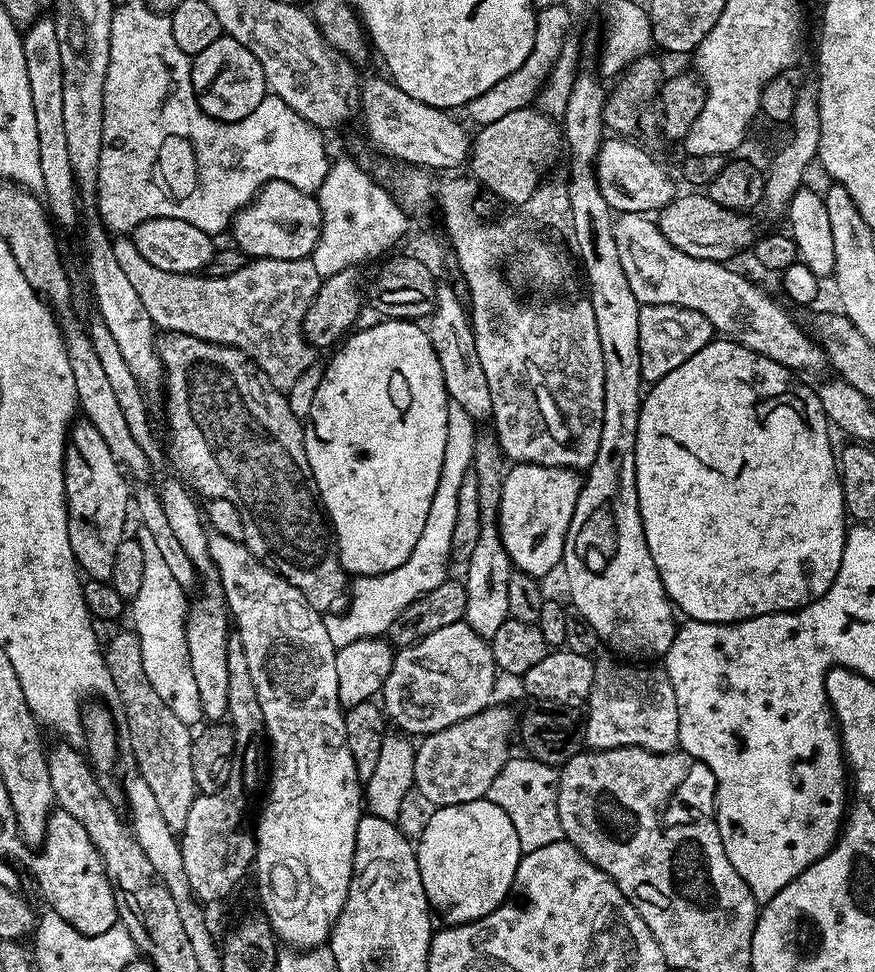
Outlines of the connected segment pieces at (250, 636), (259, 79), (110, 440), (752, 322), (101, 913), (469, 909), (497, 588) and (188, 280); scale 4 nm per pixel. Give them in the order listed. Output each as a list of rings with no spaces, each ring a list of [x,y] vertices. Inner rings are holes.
[[[213,531],[208,538],[209,556],[217,570],[220,586],[224,591],[224,598],[229,613],[234,617],[234,632],[246,650],[246,662],[250,666],[250,678],[254,678],[254,690],[258,690],[258,706],[262,706],[264,715],[264,731],[270,741],[270,752],[276,755],[276,765],[272,768],[272,785],[268,788],[268,805],[264,813],[259,813],[258,823],[254,828],[256,838],[256,859],[254,861],[254,876],[256,872],[256,888],[260,891],[260,904],[263,915],[268,918],[268,925],[276,933],[277,941],[288,943],[292,950],[307,950],[321,947],[331,937],[332,927],[336,919],[344,912],[344,903],[350,890],[352,881],[352,863],[356,853],[356,835],[358,822],[362,815],[362,782],[356,773],[354,758],[350,754],[350,746],[346,742],[346,722],[344,721],[345,709],[340,707],[338,698],[338,666],[336,665],[336,647],[330,642],[330,634],[326,634],[324,616],[290,582],[283,580],[274,570],[267,568],[252,553],[243,542],[234,538],[226,538]]]
[[[222,34],[211,46],[206,46],[197,56],[191,57],[192,62],[192,85],[198,106],[210,118],[222,122],[238,122],[246,118],[246,114],[254,114],[266,94],[264,83],[264,71],[233,36]]]
[[[83,327],[63,329],[64,345],[70,358],[70,370],[74,373],[74,390],[76,391],[76,402],[79,411],[84,412],[83,419],[102,434],[102,442],[110,446],[110,454],[122,465],[133,477],[144,476],[150,472],[147,456],[142,452],[142,447],[138,446],[134,437],[130,434],[129,423],[126,422],[123,409],[119,406],[117,396],[113,393],[113,388],[109,385],[105,371],[102,370],[101,363],[91,345],[91,338]]]
[[[621,212],[615,217],[612,225],[614,238],[618,242],[618,259],[622,262],[622,270],[626,270],[626,279],[630,282],[630,290],[634,290],[634,298],[638,298],[641,306],[646,304],[673,304],[690,310],[698,310],[710,318],[713,329],[721,337],[736,340],[750,350],[791,368],[797,374],[804,372],[820,372],[825,370],[824,350],[807,331],[800,329],[800,324],[779,304],[771,300],[756,284],[751,284],[744,276],[739,276],[727,263],[718,260],[699,260],[690,258],[690,254],[682,254],[670,242],[666,242],[660,233],[659,223],[655,219],[639,212]]]
[[[59,810],[53,811],[46,822],[44,843],[38,855],[40,856],[36,857],[30,866],[30,872],[40,883],[40,892],[48,899],[47,907],[51,911],[58,913],[64,921],[74,926],[84,936],[97,936],[110,930],[112,925],[117,923],[116,894],[112,891],[112,883],[104,872],[104,863],[94,842],[90,842],[90,834],[86,834],[86,829],[83,828],[82,822],[78,822],[78,818]]]
[[[486,798],[436,808],[433,813],[420,832],[420,844],[418,840],[415,845],[416,861],[422,874],[422,886],[426,890],[429,909],[439,919],[441,916],[445,925],[472,924],[493,912],[511,893],[522,855],[518,830],[514,830],[514,822],[510,822],[506,810]]]
[[[479,433],[472,459],[473,472],[478,480],[479,502],[479,534],[474,550],[466,561],[466,578],[464,585],[467,590],[465,623],[484,639],[491,639],[498,628],[509,618],[507,589],[514,571],[514,565],[506,548],[499,528],[501,504],[501,486],[506,468],[506,458],[493,433]]]
[[[117,233],[111,241],[118,266],[138,291],[157,329],[186,333],[242,350],[270,378],[272,387],[283,392],[315,365],[316,350],[303,333],[306,310],[313,304],[322,282],[311,257],[294,260],[255,258],[230,275],[180,275],[160,270],[147,262],[125,233]]]

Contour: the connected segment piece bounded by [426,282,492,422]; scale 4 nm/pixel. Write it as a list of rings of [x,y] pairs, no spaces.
[[[441,283],[437,287],[436,305],[431,316],[427,317],[426,331],[434,346],[434,354],[438,354],[438,366],[442,366],[442,378],[449,401],[462,406],[462,410],[466,410],[472,420],[487,421],[492,414],[490,385],[486,383],[486,374],[482,374],[482,362],[478,362],[469,311],[465,301],[455,294],[451,283]]]

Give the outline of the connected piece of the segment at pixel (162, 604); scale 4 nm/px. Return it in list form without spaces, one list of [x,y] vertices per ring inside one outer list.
[[[141,531],[138,539],[146,554],[146,571],[142,574],[142,590],[138,590],[136,597],[130,601],[130,616],[132,612],[132,620],[136,623],[134,631],[142,646],[146,678],[150,678],[150,686],[158,690],[158,698],[162,698],[162,702],[166,702],[166,706],[174,710],[174,714],[183,724],[196,726],[201,723],[204,712],[199,702],[198,687],[187,648],[190,600],[184,597],[187,596],[186,589],[174,582],[174,574],[170,574],[152,535]]]

